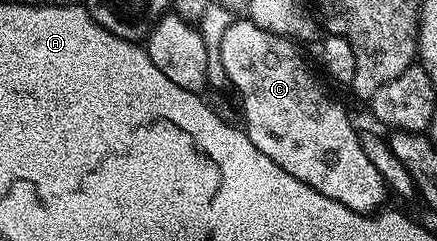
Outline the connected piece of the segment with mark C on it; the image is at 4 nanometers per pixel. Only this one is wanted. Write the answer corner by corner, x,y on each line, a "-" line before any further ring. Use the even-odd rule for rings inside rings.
249,18
232,19
229,30
225,30
219,51
221,66
225,66
228,85
232,89
235,87
243,99
241,120
244,120
242,123
247,137
253,146
257,146
257,150
261,150
261,154
265,154
265,158
273,158
281,170
293,174
293,178
305,182
305,186
325,194
325,198
333,198
333,202
341,202
341,206
349,206
349,210
374,214
384,207
383,199
389,196
386,179
377,166
369,162
360,133
355,133
346,110
319,85
318,78
307,69
299,48
296,41
269,30
261,30

